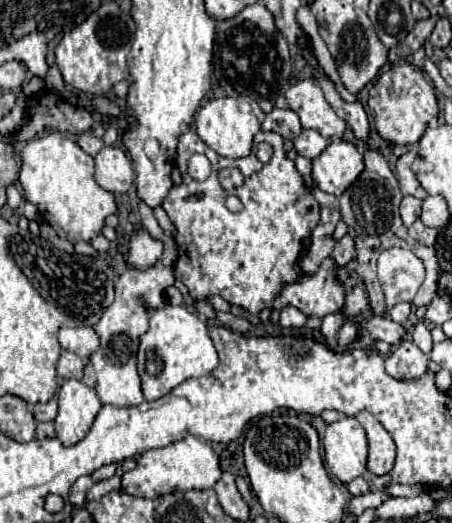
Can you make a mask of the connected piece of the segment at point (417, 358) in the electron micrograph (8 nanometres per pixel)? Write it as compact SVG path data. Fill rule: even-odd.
M402 340L398 348L386 358L386 372L396 380L418 380L428 372L428 354L424 354L414 342Z

